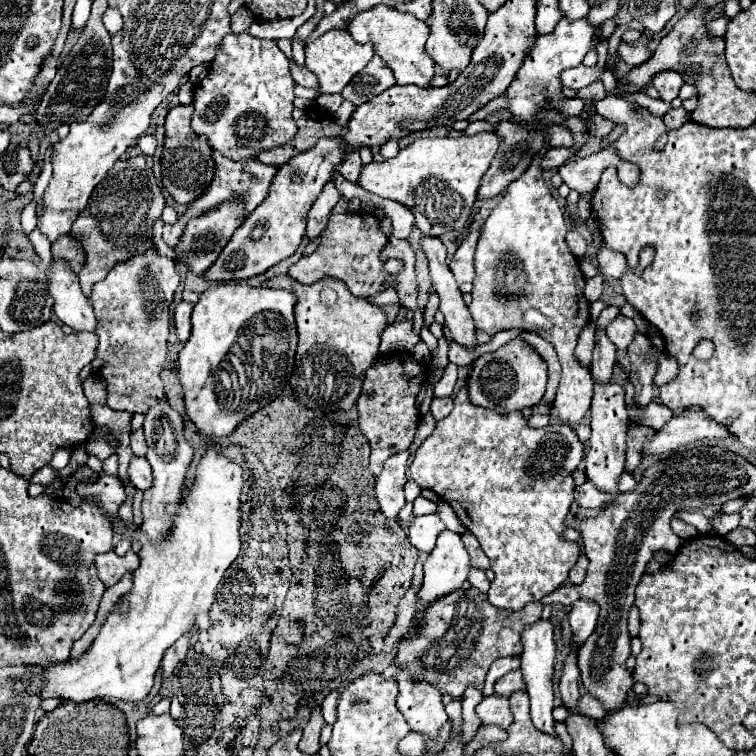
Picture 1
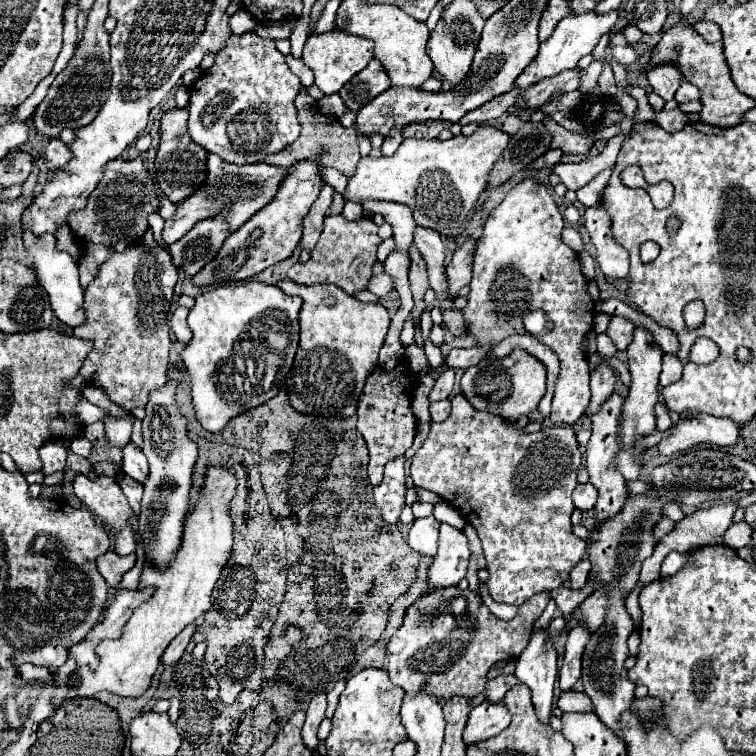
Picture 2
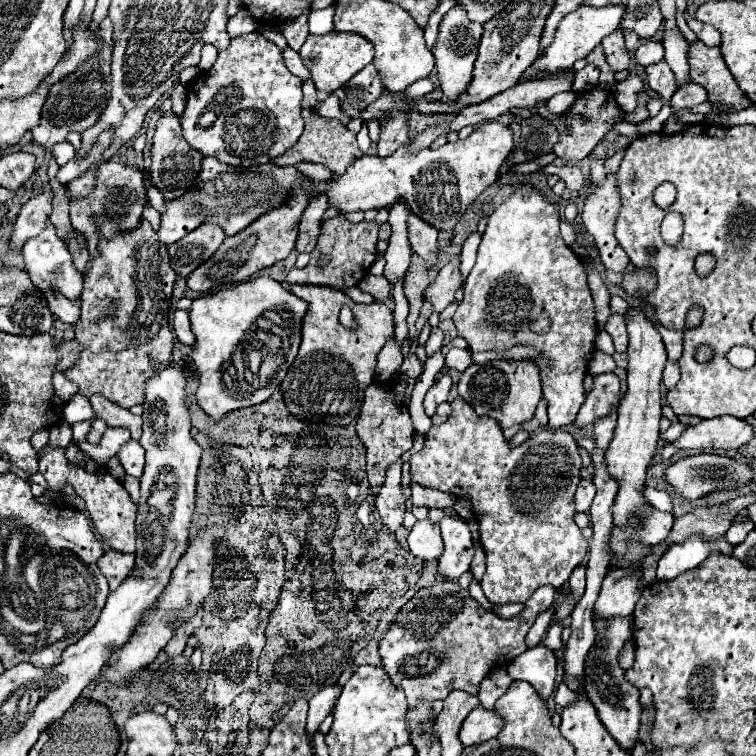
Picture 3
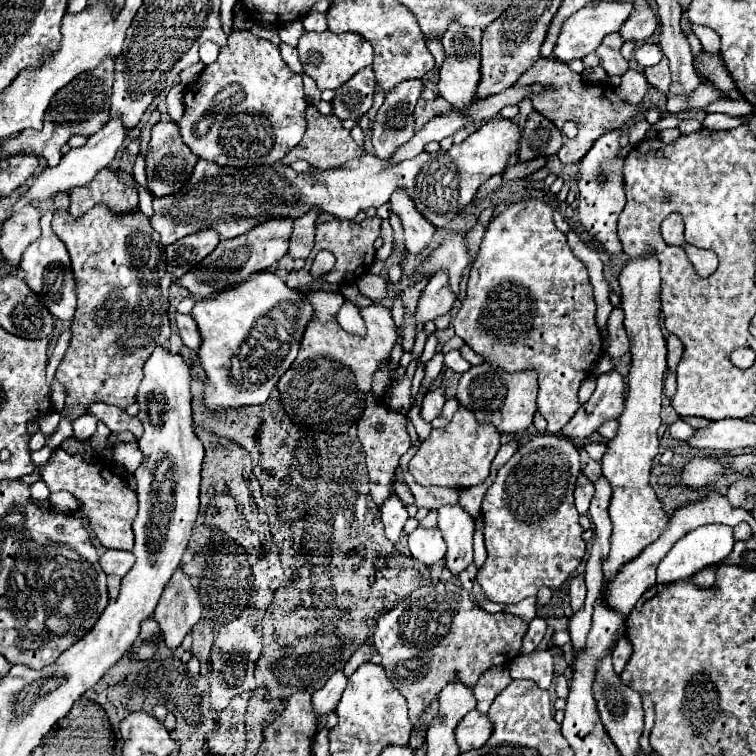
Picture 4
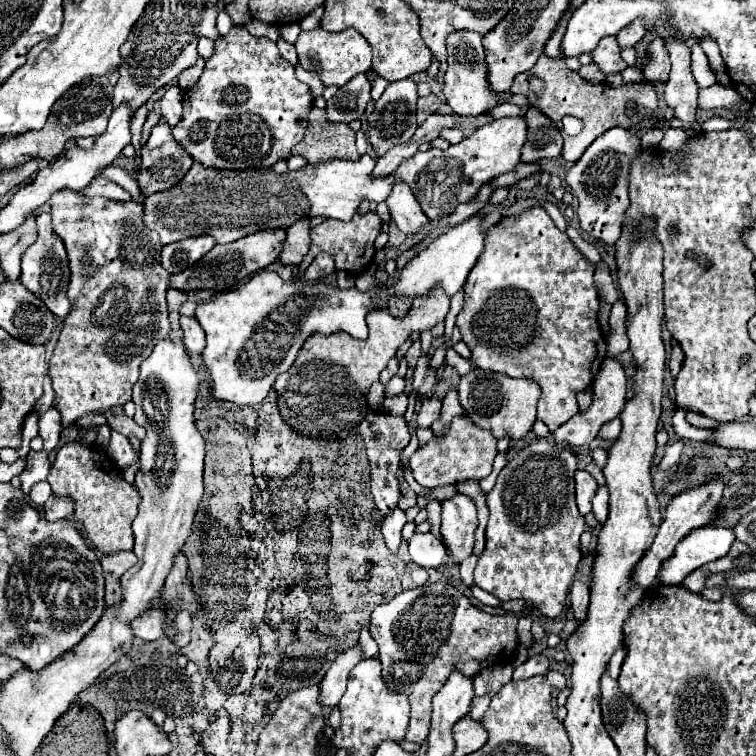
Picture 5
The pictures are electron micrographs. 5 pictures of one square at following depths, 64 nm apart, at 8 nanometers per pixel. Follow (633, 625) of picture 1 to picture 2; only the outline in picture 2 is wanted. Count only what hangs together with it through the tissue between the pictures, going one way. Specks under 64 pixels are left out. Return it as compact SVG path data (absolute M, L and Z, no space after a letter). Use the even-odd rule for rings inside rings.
M730 500L730 502L726 502L726 504L712 506L712 508L708 508L708 510L700 508L700 510L692 512L692 514L688 514L684 520L680 520L680 522L676 524L676 528L674 528L664 540L660 540L660 544L654 548L652 556L646 558L646 562L644 562L644 566L642 566L642 570L640 570L640 580L638 580L636 590L631 592L626 599L626 609L636 625L639 624L642 615L638 602L640 588L642 588L646 582L652 582L652 580L660 578L660 564L662 564L662 560L666 558L666 554L668 554L670 550L690 550L690 548L700 546L700 544L718 544L718 542L722 542L722 536L724 536L724 532L728 530L728 526L732 524L732 518L734 518L734 512L736 512L736 510L738 510L738 502L736 502L736 500Z

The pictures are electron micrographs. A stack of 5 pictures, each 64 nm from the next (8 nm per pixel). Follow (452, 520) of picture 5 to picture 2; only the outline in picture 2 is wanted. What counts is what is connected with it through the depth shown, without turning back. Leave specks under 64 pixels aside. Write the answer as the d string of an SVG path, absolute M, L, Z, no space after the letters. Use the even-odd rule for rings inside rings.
M446 522L440 524L438 554L428 572L430 590L442 586L456 586L464 576L470 560L470 542L460 528L454 528Z

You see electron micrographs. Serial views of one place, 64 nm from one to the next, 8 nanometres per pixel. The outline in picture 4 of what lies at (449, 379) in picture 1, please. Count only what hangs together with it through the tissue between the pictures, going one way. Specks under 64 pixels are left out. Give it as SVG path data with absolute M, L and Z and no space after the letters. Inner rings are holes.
M438 386L436 390L430 390L424 396L424 402L422 402L422 410L420 410L422 420L432 422L436 416L440 416L444 402L446 402L446 398L444 398L444 388L442 386Z

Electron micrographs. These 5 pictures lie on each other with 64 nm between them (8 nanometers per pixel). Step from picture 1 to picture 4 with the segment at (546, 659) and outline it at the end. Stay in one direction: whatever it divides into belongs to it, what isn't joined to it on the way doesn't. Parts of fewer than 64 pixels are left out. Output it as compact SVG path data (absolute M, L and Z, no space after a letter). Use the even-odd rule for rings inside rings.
M534 650L532 654L518 656L510 664L510 676L514 680L528 678L528 680L534 680L540 688L548 688L552 684L552 676L554 676L550 650Z

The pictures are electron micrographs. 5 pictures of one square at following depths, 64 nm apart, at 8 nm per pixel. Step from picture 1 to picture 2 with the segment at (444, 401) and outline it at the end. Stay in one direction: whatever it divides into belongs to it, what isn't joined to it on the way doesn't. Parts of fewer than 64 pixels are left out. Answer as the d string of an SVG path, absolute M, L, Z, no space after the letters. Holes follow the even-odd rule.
M450 400L434 402L430 406L430 414L432 414L432 422L444 422L450 416Z

